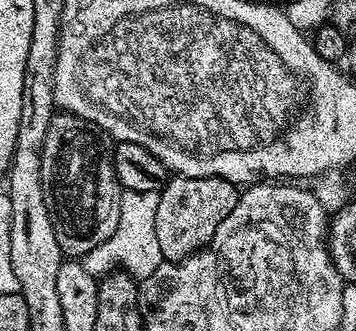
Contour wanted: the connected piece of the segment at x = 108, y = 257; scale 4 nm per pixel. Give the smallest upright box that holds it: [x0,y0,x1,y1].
[82,191,165,281]

